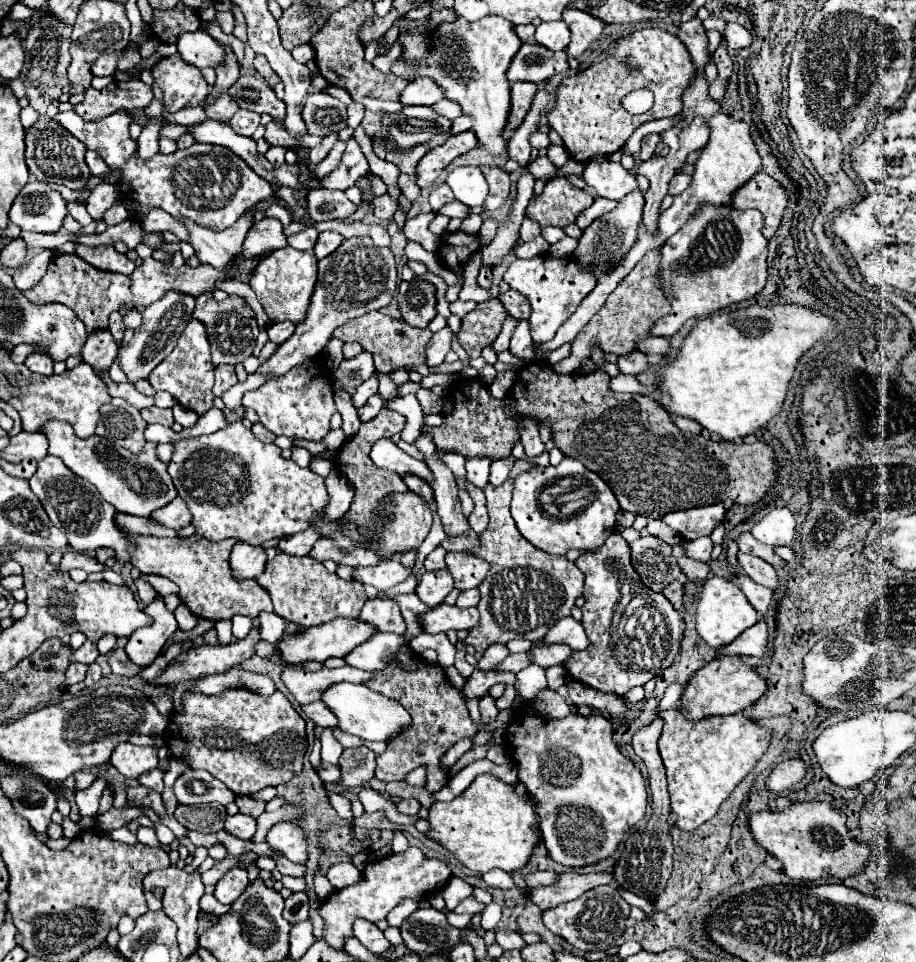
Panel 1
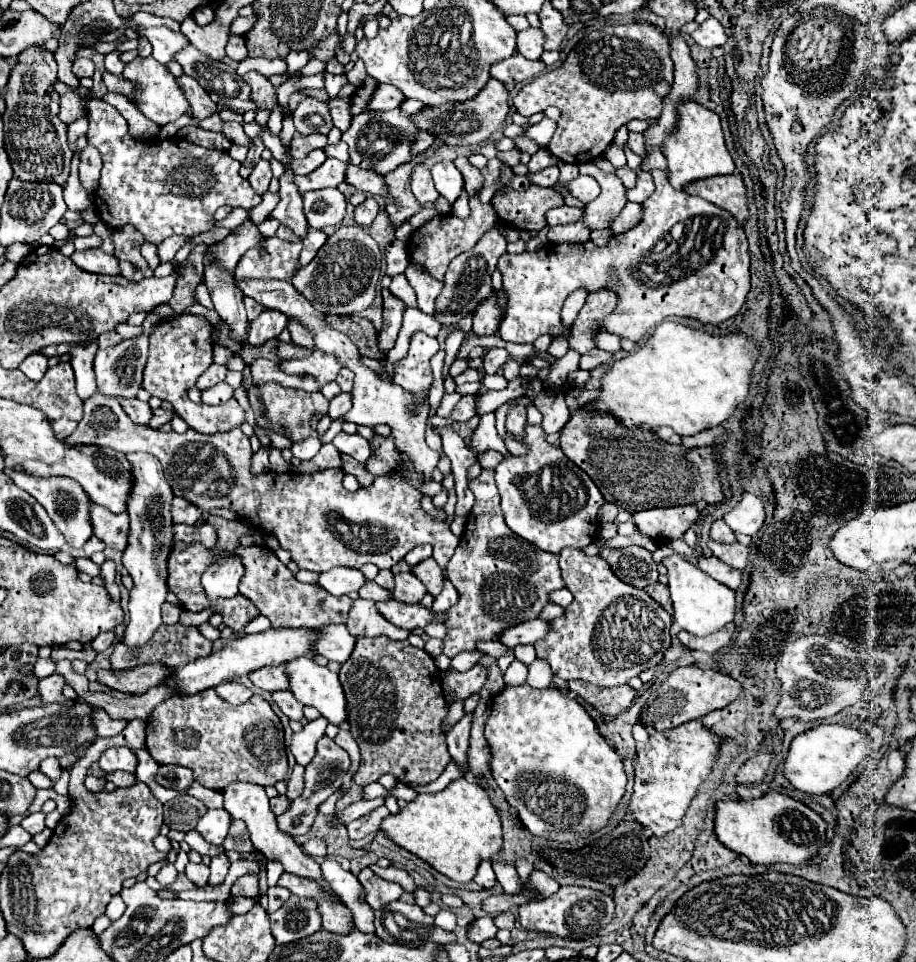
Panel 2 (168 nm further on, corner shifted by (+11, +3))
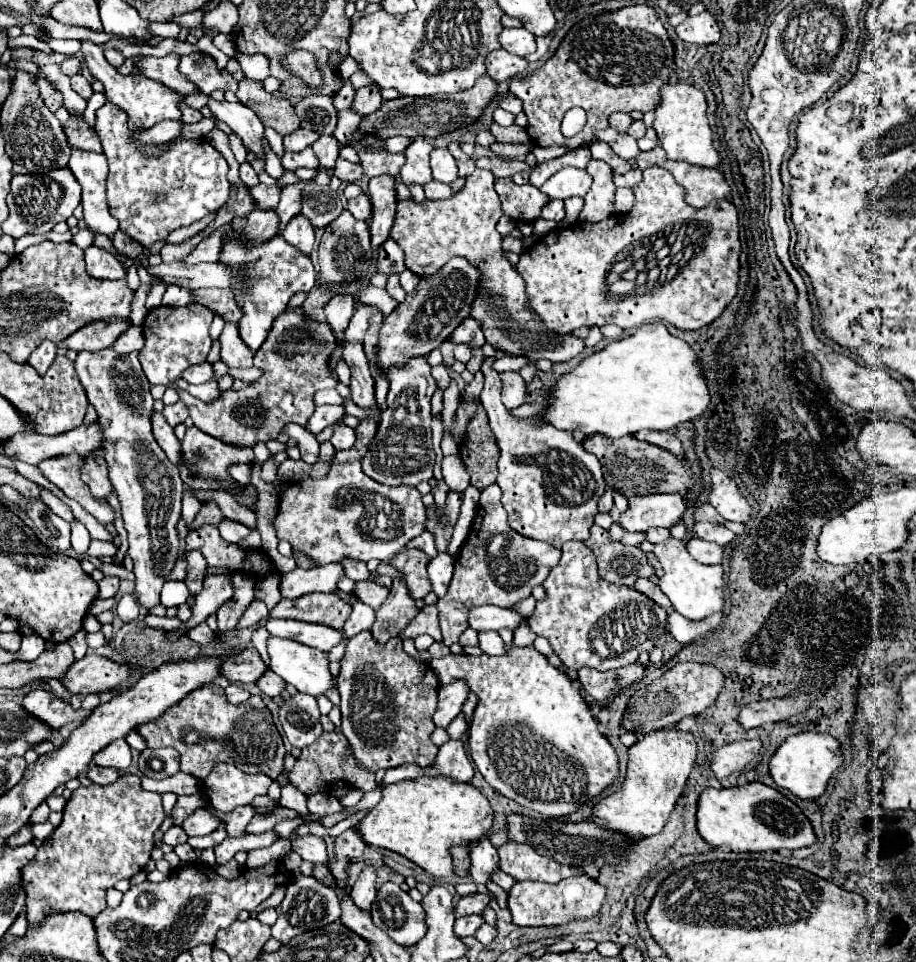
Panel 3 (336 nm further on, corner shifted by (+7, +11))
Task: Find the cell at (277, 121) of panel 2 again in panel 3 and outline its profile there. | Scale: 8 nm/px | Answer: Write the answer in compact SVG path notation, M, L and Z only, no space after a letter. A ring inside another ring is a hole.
M265 128L264 136L267 138L271 149L277 154L279 158L283 155L283 136L279 135L274 129Z

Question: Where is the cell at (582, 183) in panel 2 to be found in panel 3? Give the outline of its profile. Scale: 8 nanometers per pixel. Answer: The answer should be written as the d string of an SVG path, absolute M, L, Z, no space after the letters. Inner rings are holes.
M565 167L551 175L539 189L549 197L549 199L567 199L567 197L583 197L585 191L591 187L591 175L585 169L575 169L575 167Z

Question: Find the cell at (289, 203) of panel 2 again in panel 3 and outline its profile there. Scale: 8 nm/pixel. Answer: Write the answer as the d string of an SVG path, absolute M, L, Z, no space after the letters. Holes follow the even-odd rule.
M303 215L293 217L281 235L283 235L283 239L285 239L289 245L297 247L299 251L305 251L305 255L309 255L309 253L313 251L315 231L313 231L313 227L309 225L309 219L305 219Z

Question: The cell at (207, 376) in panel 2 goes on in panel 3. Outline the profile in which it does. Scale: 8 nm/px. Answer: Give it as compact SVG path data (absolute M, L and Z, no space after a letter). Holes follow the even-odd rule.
M199 363L199 365L193 365L193 367L187 367L187 371L181 373L181 379L185 379L187 383L191 385L199 385L199 383L205 383L213 377L213 367L209 363Z

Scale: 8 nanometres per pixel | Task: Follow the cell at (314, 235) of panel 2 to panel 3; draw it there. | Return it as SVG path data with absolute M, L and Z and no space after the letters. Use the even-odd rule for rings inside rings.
M233 225L231 231L233 233L223 231L219 263L233 269L237 267L237 273L243 277L241 287L233 287L235 301L243 311L243 317L239 319L239 335L251 351L257 351L267 339L273 319L285 311L289 299L299 291L311 291L311 287L315 285L315 269L309 255L297 251L281 237L273 237L261 245L249 247L245 231L237 231L237 227Z

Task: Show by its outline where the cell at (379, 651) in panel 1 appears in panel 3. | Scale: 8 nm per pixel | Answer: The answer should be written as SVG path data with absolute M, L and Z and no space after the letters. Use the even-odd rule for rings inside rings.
M267 619L267 631L275 637L285 637L307 647L315 647L319 651L329 651L343 639L343 633L331 629L327 625L305 623L305 621L291 621L291 619Z

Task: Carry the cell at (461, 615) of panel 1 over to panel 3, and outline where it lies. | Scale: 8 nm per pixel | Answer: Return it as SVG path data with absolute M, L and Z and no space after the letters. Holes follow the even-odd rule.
M357 581L353 593L355 593L355 597L359 597L365 605L369 605L369 607L373 607L373 609L381 607L381 603L383 603L383 601L387 599L387 595L389 595L389 591L387 591L385 587L377 585L377 583L373 583L373 581Z

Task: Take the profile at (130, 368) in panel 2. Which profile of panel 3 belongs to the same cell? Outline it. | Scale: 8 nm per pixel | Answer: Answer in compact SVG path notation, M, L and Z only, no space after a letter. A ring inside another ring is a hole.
M103 349L103 351L81 351L77 353L75 359L75 371L77 377L87 393L89 403L97 411L97 421L101 425L103 433L103 443L101 449L105 451L105 463L109 469L109 481L113 489L117 491L117 497L121 501L121 513L127 529L127 539L129 539L129 557L135 563L135 585L137 585L137 601L145 607L151 609L159 605L159 593L165 583L165 577L173 569L177 561L177 549L179 549L179 537L177 537L177 521L181 517L181 493L183 493L183 483L179 477L177 467L169 463L165 451L157 447L157 441L153 439L151 433L151 415L153 415L153 397L149 393L149 381L145 379L145 373L139 363L139 353L129 353L129 355L117 355L113 349Z

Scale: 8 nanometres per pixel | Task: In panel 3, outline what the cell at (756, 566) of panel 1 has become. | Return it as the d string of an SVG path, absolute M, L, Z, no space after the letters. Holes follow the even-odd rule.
M693 523L693 531L699 539L705 539L705 541L711 541L711 543L717 543L721 547L729 545L737 535L731 533L729 529L725 529L723 525L711 525L711 523Z

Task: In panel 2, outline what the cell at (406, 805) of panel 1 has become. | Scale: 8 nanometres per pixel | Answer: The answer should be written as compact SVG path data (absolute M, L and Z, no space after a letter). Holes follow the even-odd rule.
M381 805L381 807L373 809L371 813L367 813L367 815L359 817L359 819L351 821L347 825L347 833L349 833L351 839L361 839L361 837L377 831L379 825L381 825L381 821L387 819L387 817L389 817L389 809L385 805Z

